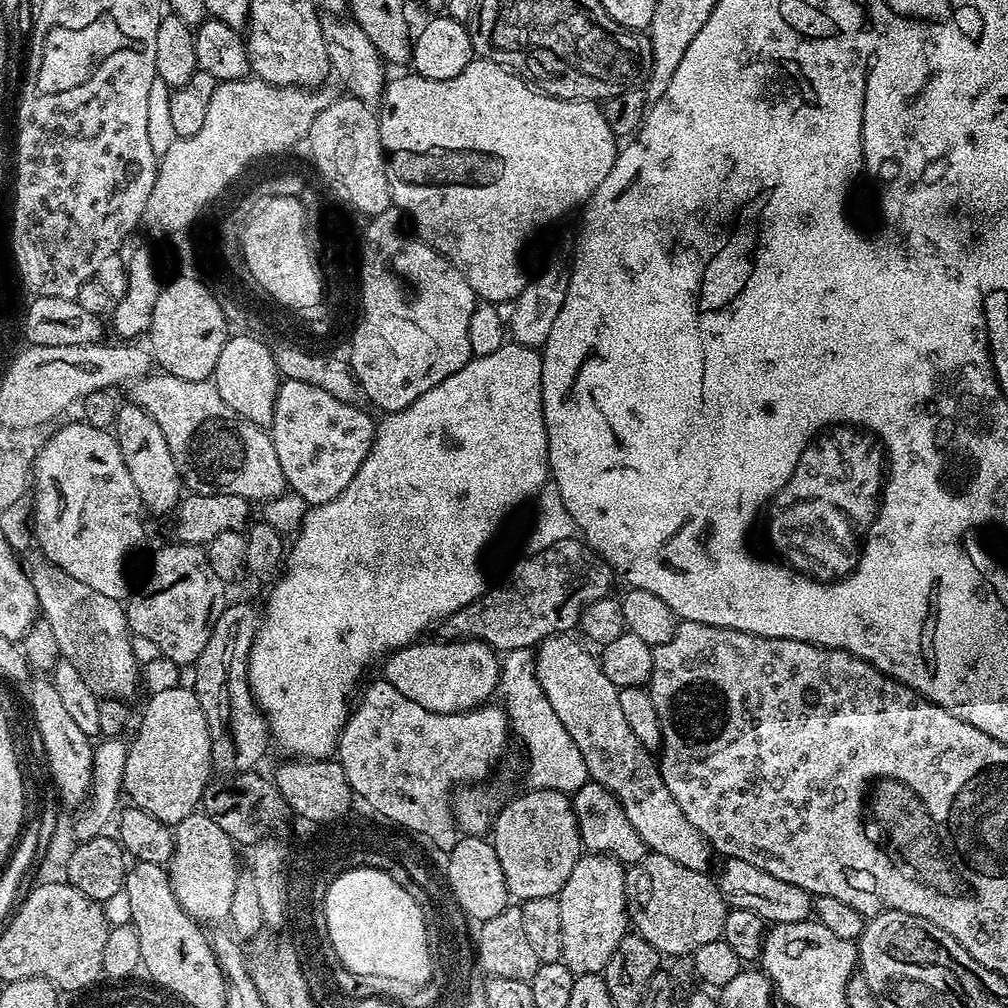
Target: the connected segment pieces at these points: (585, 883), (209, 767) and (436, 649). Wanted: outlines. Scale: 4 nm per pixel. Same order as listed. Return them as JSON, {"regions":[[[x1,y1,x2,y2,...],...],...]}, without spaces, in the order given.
{"regions":[[[600,853,581,855,570,877,566,880,557,900,561,907,562,954,561,963,573,972,573,975,594,973,599,975,618,948,622,938,628,934,630,926,629,912,625,894,625,867,612,856]],[[187,685,151,693,148,699,138,734,129,743,123,791,135,807,174,826,197,811,211,781,214,769,209,728,197,694]],[[419,640,389,653,382,664,383,679,394,686,400,694,405,695,410,702,415,702,423,709,434,713,467,712,481,707,489,701,487,699,492,694,494,696,497,693,500,685,501,661,495,649,480,640,426,641]]]}

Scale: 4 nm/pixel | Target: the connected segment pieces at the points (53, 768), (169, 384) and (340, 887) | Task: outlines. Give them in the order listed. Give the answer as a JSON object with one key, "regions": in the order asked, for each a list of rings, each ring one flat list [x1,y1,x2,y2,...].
{"regions":[[[36,678,31,681,32,689,28,692,28,704,32,707,32,720,36,723,36,732,40,735,40,744,44,747,44,756,48,759,48,772,52,775,52,780,56,783,56,792,60,795,60,800,64,804,79,806,88,799,88,794,92,790,92,750,93,741,86,735,70,718,66,706,62,706,62,697,58,695,58,690,54,690,51,679]],[[149,374,135,381,130,388,130,400,158,422,158,430,166,437,166,446,170,446,170,454,174,454,183,483,192,487,189,489,238,494,249,502,269,502,286,492,282,466,278,463,278,454,274,454,271,435,261,425,234,414,234,410,222,402,222,394,218,394,211,379,187,380,167,374,156,375]],[[355,867,336,875,325,892,322,923,330,934,335,959,343,963,351,975,377,976,380,980,397,980,400,984,416,986,424,985,431,976,432,955,428,949,423,908,410,898,407,888,395,881,391,871,383,867]]]}

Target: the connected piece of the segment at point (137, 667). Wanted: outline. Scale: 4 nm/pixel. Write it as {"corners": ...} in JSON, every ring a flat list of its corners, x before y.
{"corners":[[43,554,33,555,27,561,26,571,40,603,39,611,43,619,50,622,54,638,58,638,61,657,82,674,86,686,90,686,96,696,131,701,136,687,142,684,142,665,135,660,133,633,128,627,125,605,106,598,106,594,98,594,98,590,90,590,90,586,78,582,78,578,70,578,66,570,54,566]]}

